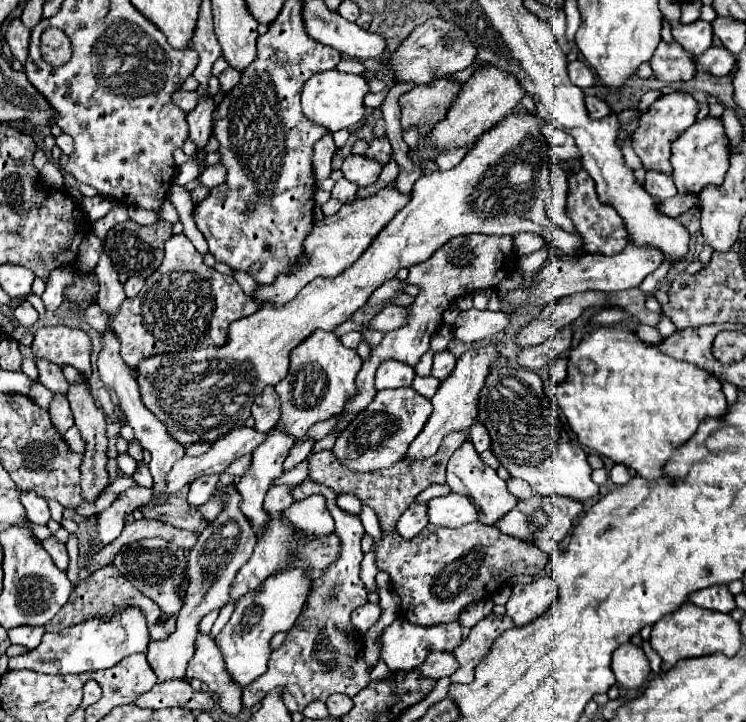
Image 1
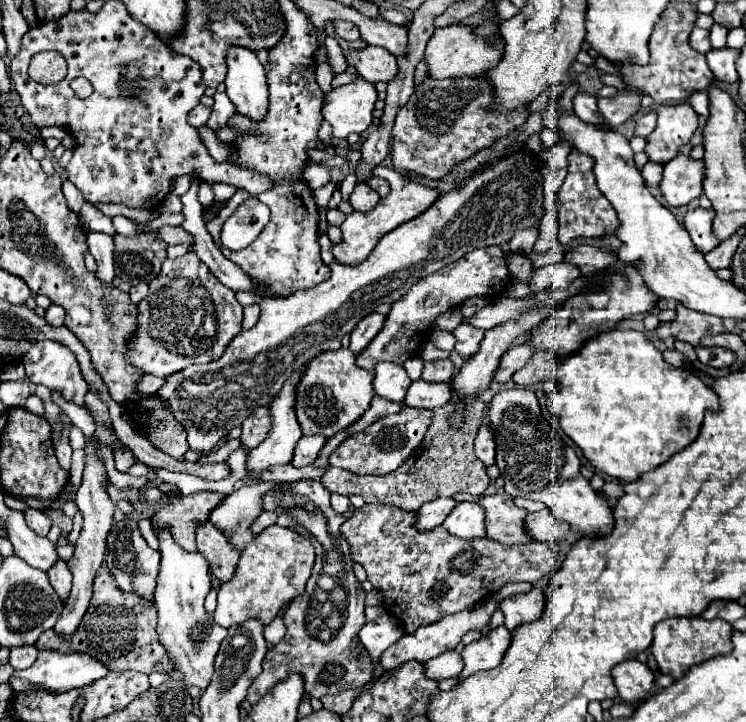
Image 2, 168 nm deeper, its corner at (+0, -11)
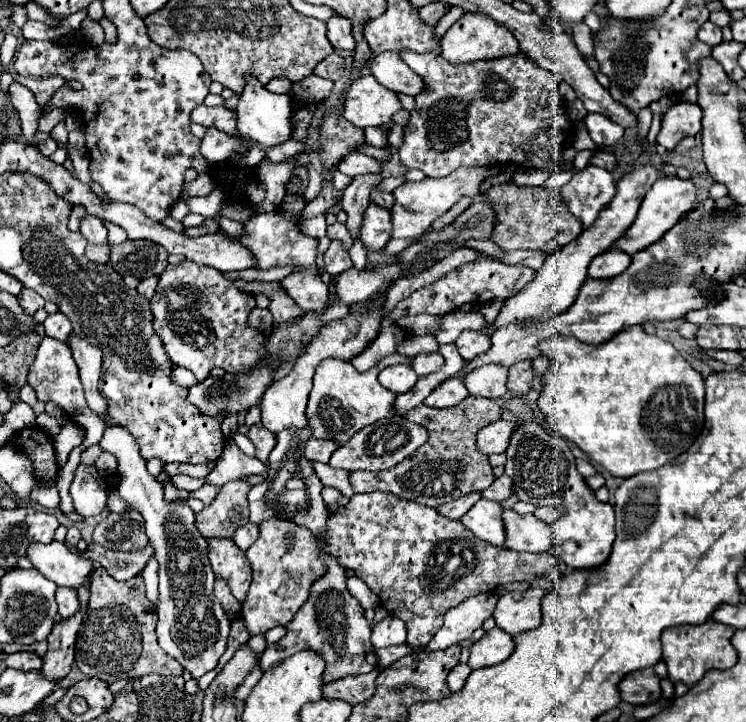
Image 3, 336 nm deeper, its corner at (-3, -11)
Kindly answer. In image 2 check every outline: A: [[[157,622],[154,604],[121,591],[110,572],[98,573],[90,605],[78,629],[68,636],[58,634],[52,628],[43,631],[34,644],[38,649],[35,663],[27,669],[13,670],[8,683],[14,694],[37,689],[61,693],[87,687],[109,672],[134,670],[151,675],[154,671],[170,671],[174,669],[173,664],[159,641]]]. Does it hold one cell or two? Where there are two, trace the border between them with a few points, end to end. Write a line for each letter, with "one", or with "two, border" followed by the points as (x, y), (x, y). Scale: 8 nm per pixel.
A: two, border (38, 650), (43, 648), (63, 651), (82, 650), (103, 661), (110, 671)

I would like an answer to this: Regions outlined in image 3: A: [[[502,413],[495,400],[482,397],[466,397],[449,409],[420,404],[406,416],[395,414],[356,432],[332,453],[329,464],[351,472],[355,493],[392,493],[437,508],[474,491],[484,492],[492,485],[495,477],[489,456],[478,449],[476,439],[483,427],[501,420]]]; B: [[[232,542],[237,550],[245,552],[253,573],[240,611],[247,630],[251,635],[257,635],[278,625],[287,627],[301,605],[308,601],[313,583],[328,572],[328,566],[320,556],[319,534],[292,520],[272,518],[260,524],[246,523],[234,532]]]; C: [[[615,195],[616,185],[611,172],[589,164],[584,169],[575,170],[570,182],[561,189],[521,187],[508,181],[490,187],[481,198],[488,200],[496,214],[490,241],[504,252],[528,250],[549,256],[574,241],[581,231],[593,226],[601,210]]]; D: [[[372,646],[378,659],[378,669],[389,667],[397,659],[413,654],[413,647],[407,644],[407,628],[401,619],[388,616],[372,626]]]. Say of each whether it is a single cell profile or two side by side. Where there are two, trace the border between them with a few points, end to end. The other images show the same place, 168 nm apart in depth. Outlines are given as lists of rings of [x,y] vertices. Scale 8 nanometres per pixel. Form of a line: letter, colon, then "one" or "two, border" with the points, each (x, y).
A: two, border (404, 416), (427, 431), (427, 440), (390, 468), (351, 472)
B: two, border (258, 524), (257, 537), (245, 552)
C: two, border (560, 189), (560, 197), (584, 228)
D: two, border (406, 644), (402, 643), (375, 649)

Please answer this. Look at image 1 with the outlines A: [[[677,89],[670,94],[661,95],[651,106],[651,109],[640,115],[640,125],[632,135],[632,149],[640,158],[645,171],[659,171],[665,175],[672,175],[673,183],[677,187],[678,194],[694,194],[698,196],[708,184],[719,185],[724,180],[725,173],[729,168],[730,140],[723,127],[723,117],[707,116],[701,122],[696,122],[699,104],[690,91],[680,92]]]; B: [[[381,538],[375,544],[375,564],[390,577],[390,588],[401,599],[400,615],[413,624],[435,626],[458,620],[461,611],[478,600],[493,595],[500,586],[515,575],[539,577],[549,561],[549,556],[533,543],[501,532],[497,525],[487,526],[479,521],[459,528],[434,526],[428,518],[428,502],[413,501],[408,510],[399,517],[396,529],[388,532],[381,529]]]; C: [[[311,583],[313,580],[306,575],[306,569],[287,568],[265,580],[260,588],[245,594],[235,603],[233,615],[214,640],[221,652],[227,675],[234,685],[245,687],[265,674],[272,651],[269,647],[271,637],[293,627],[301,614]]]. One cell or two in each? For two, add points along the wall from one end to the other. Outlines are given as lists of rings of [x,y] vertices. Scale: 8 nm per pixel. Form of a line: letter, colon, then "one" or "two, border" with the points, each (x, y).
A: two, border (695, 123), (687, 127), (670, 146), (669, 166), (672, 174)
B: two, border (429, 522), (410, 538), (403, 538), (396, 529)
C: one

